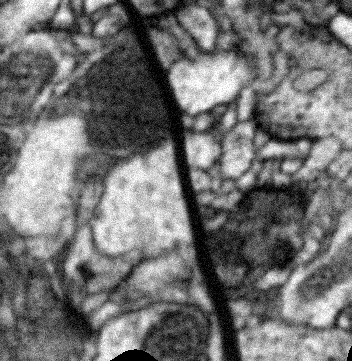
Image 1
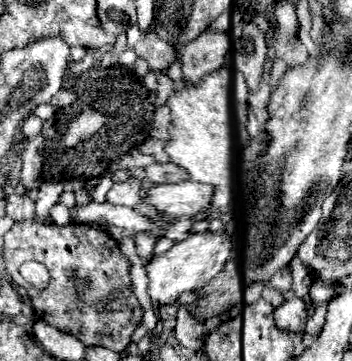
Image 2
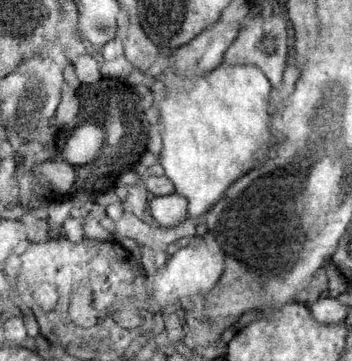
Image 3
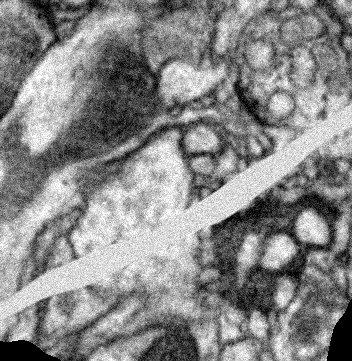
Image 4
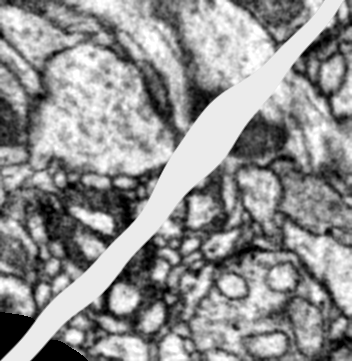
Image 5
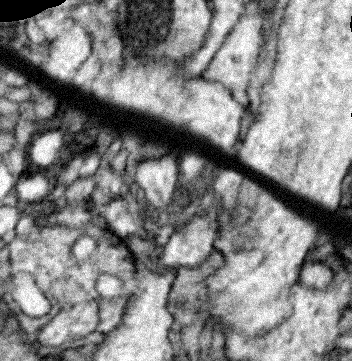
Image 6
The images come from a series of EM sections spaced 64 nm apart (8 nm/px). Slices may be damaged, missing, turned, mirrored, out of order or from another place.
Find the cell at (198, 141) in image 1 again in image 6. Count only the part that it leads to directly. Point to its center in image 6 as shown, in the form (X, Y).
(158, 185)

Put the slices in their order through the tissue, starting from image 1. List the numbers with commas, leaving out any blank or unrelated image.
1, 2, 3, 4, 5, 6

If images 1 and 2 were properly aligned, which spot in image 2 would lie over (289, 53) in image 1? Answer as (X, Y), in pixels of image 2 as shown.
(116, 316)

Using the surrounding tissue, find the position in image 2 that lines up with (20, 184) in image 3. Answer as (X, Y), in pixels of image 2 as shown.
(13, 162)

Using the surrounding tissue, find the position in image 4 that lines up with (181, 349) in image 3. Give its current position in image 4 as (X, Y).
(220, 10)

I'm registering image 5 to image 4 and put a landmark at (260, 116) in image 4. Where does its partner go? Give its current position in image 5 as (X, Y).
(222, 266)

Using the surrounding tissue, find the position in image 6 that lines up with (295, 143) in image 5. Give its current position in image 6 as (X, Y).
(245, 264)

